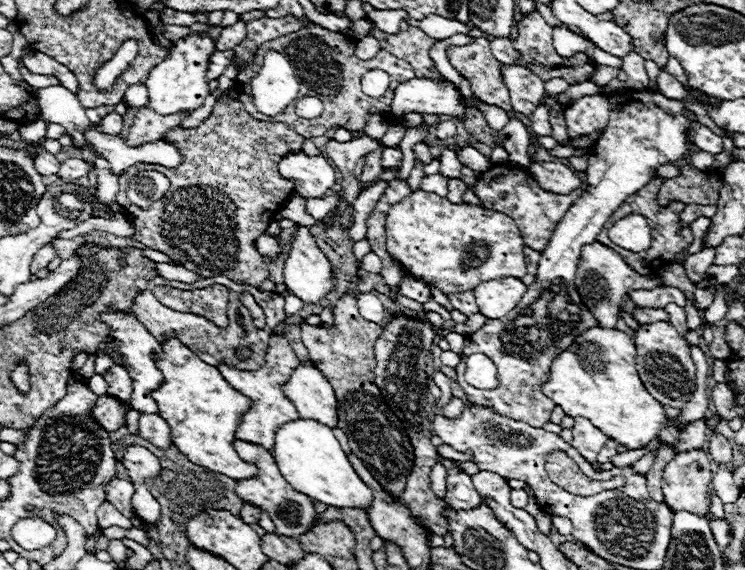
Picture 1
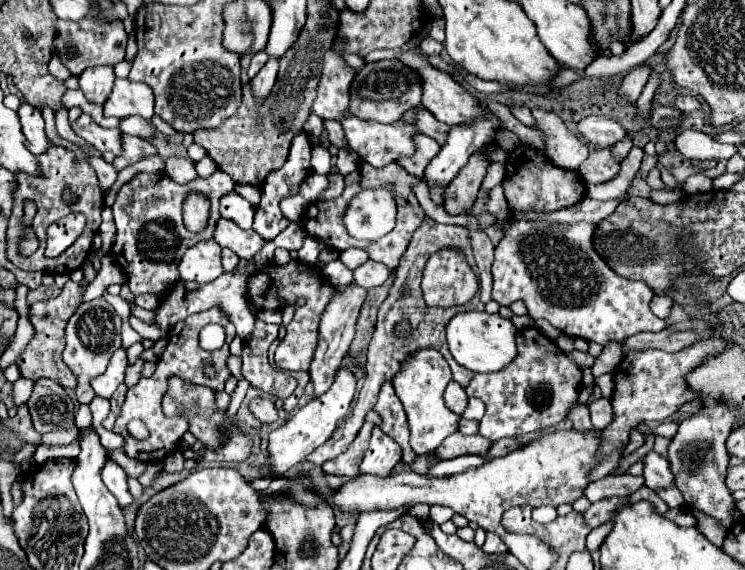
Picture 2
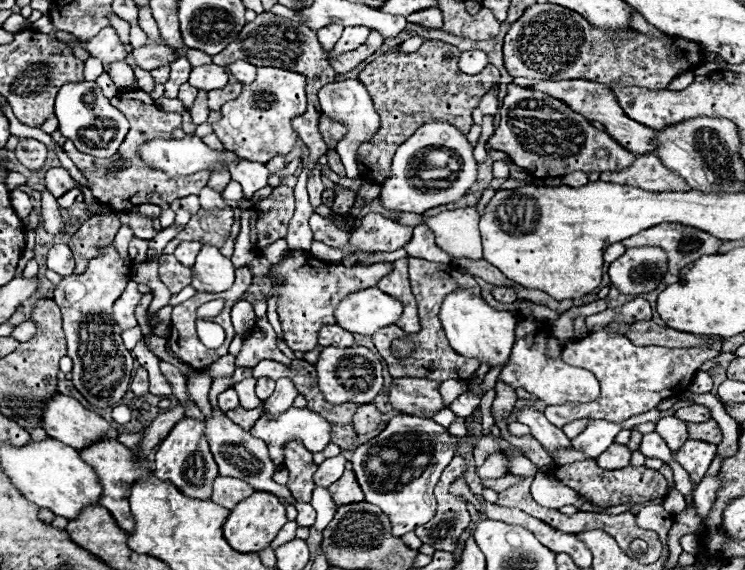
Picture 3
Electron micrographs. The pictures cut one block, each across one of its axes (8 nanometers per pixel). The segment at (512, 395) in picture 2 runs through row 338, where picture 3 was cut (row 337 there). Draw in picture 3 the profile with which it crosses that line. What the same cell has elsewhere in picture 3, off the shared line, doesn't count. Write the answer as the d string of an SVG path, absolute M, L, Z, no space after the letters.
M516 302L514 306L514 318L516 318L516 346L510 356L510 364L506 364L498 376L500 382L510 384L514 390L522 388L530 394L536 394L540 400L544 400L548 406L554 404L564 404L564 402L590 402L600 396L600 384L594 378L592 372L570 366L562 362L562 358L550 358L546 348L548 348L548 338L550 338L550 326L538 320L528 304Z

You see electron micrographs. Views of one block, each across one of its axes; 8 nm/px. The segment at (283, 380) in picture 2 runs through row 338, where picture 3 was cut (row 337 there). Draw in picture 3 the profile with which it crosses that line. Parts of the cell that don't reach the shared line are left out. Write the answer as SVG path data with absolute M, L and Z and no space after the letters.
M258 318L252 334L244 340L240 354L236 356L236 366L246 366L252 368L260 360L274 360L280 364L290 364L290 358L286 358L278 348L276 348L276 332L270 326L268 318Z

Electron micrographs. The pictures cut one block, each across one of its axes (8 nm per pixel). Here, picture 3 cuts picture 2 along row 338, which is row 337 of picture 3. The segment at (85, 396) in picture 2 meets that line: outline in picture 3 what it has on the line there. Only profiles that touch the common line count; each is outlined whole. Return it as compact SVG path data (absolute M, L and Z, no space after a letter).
M114 246L106 254L90 260L84 274L66 276L54 290L54 302L62 310L62 328L68 340L68 356L74 362L72 382L76 390L96 408L114 408L120 402L132 380L132 354L124 348L120 328L112 318L112 306L122 296L130 280L126 262L118 256Z

